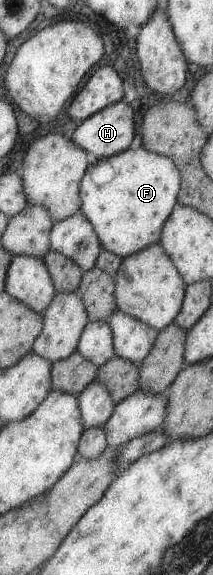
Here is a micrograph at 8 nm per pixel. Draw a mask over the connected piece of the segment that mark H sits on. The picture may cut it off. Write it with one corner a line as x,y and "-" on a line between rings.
118,100
86,118
72,132
70,139
91,159
101,159
127,150
133,137
132,108

